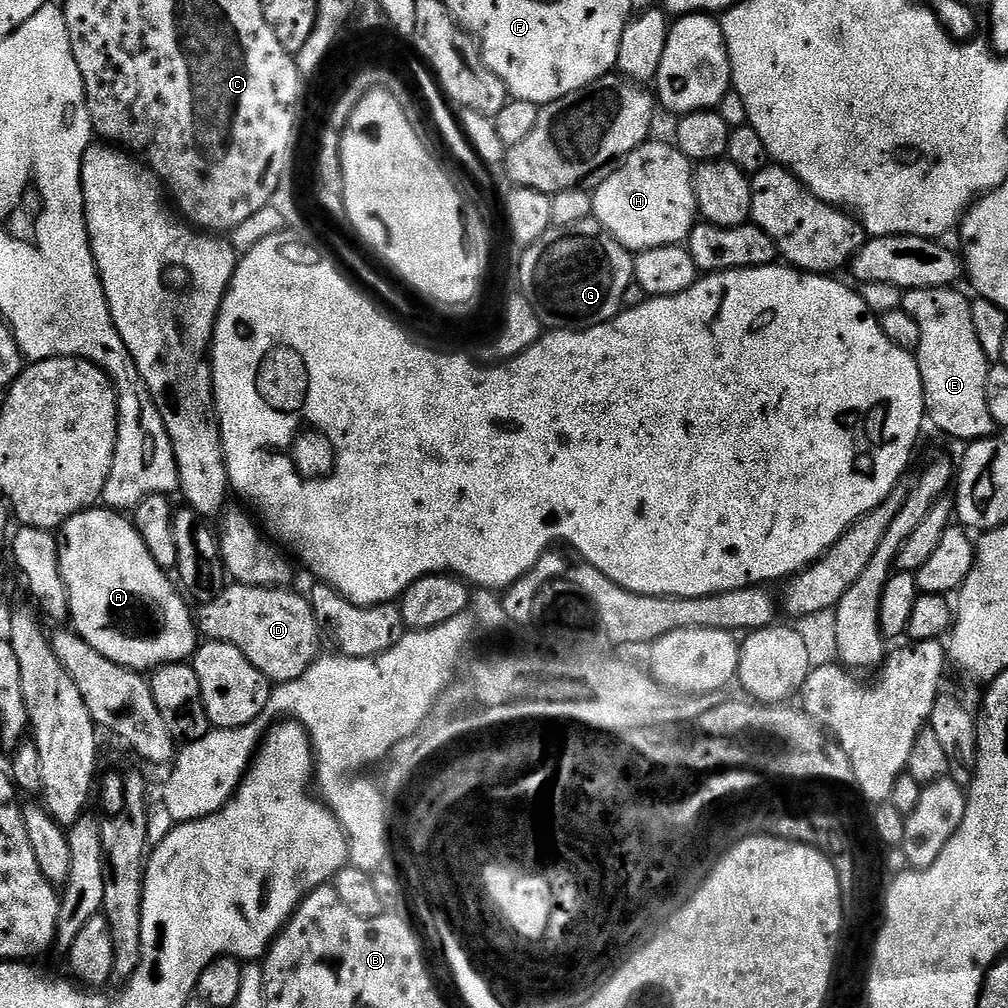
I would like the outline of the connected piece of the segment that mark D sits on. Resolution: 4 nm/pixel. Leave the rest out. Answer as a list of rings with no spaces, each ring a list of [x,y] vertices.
[[[229,583],[210,602],[198,608],[198,632],[209,641],[232,643],[271,682],[285,684],[300,678],[321,655],[322,637],[311,599],[291,592],[291,587],[256,588]]]

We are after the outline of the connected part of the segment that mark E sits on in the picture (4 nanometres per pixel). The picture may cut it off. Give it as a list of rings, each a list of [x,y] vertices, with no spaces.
[[[959,287],[951,288],[910,288],[903,293],[903,309],[916,319],[920,327],[920,345],[915,350],[918,370],[922,374],[922,390],[924,391],[924,411],[930,424],[940,432],[953,436],[956,440],[971,442],[987,440],[997,431],[998,426],[990,414],[990,406],[986,402],[986,378],[990,362],[986,354],[982,354],[982,346],[978,342],[978,334],[974,331],[974,314],[972,300],[959,292]]]

